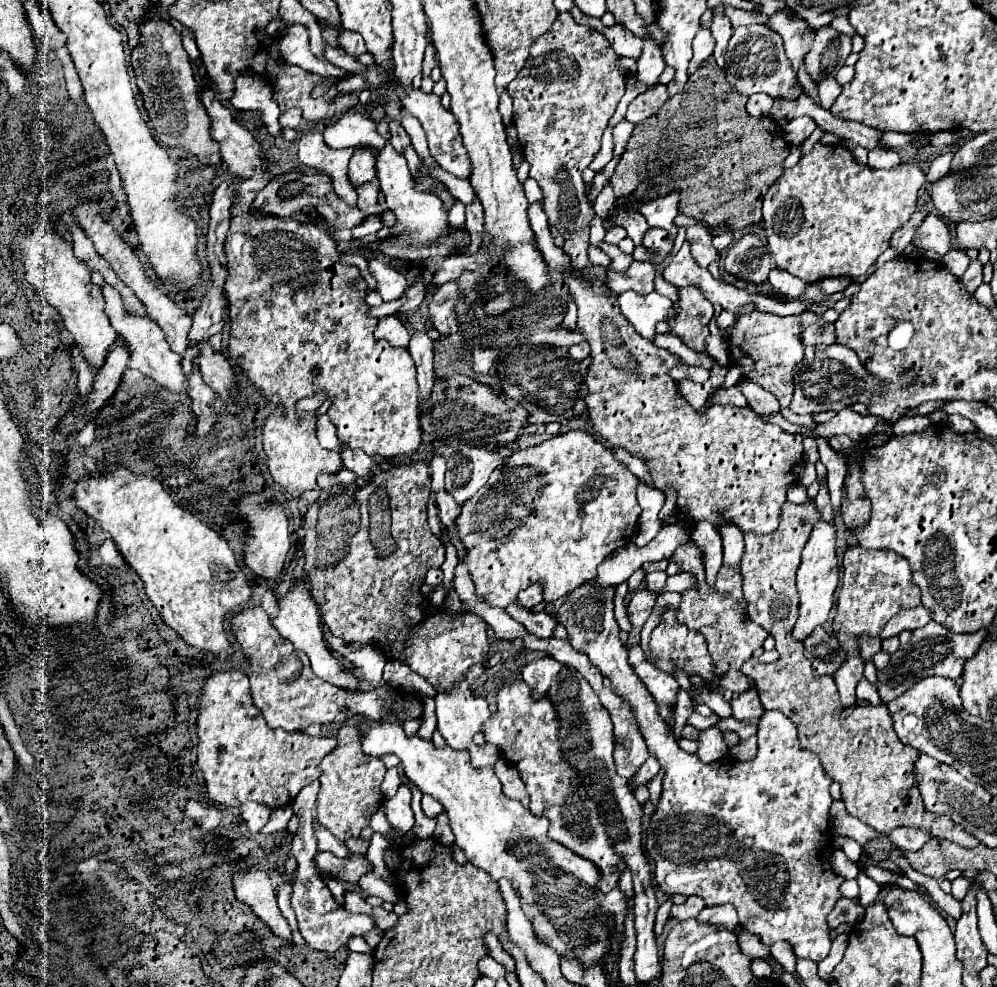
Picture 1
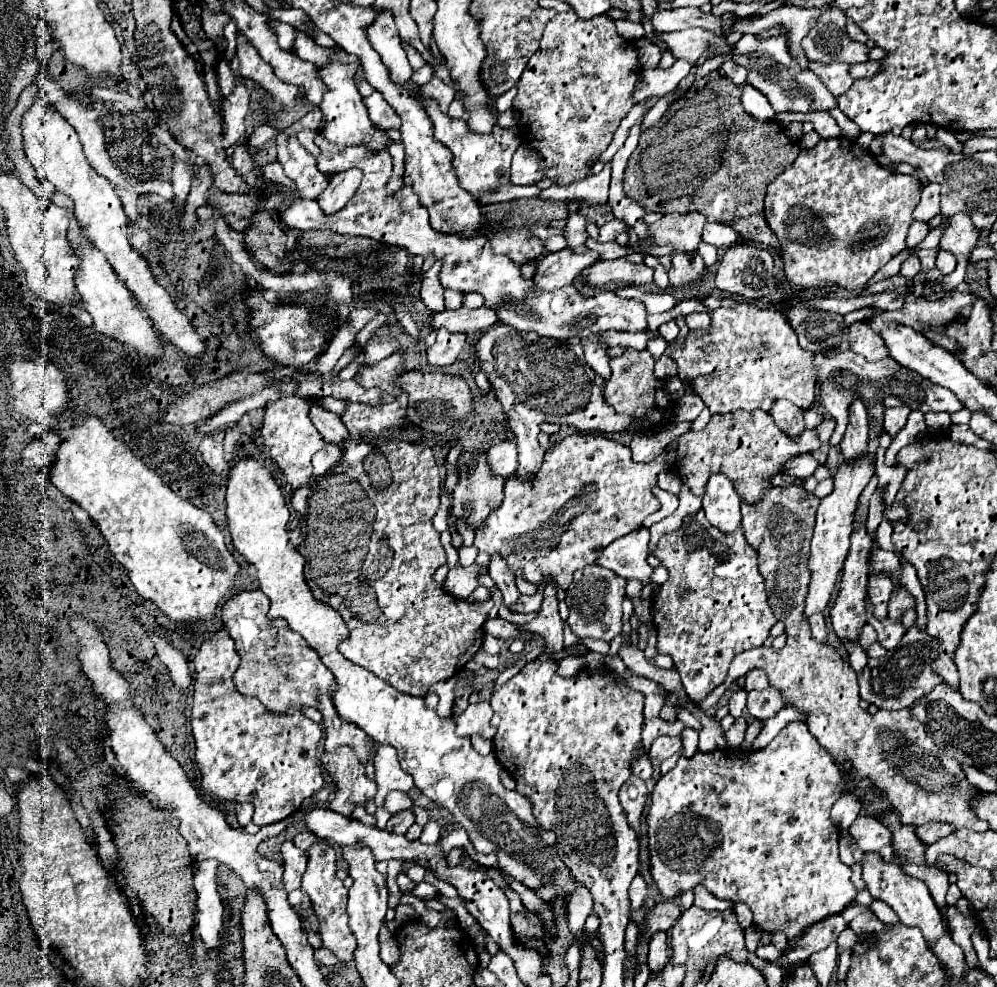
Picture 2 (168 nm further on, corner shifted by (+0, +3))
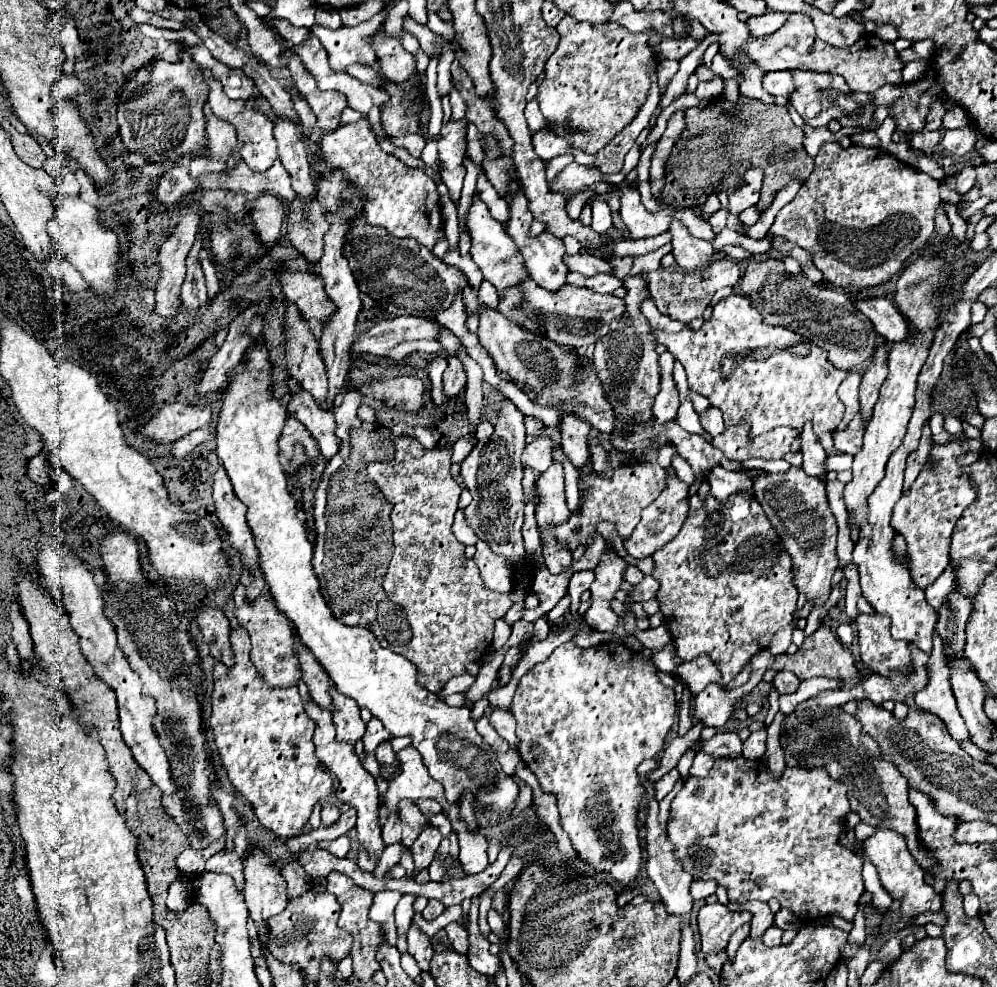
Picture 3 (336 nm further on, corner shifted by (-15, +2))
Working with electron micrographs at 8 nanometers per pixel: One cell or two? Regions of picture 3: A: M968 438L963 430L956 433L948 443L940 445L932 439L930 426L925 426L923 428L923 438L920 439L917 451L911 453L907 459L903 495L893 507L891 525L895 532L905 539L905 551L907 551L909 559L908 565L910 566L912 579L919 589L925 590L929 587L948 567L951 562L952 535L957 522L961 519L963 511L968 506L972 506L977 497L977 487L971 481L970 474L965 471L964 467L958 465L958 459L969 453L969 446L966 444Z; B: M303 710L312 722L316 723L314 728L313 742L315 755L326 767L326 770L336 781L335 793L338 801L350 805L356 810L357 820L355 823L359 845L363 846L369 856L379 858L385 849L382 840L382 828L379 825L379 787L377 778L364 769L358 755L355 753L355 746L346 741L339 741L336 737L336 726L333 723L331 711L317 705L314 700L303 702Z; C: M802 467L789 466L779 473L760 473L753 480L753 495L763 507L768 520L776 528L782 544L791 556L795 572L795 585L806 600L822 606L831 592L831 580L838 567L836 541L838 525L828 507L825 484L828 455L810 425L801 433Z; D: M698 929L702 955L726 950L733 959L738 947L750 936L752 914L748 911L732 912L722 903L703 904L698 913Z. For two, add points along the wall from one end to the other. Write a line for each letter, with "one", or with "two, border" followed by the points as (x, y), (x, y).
A: two, border (932, 439), (926, 461), (907, 490), (903, 492)
B: one
C: two, border (801, 467), (809, 475), (815, 476), (824, 484)
D: two, border (750, 923), (744, 923), (729, 937), (725, 949)

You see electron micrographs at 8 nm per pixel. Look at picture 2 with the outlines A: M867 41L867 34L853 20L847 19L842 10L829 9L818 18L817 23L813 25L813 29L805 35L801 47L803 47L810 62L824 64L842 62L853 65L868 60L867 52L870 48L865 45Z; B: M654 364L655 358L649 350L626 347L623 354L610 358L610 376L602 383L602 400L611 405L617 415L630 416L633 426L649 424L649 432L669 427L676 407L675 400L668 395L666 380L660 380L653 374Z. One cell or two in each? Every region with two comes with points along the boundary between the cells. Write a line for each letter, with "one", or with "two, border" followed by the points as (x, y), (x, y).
A: two, border (848, 19), (844, 25), (846, 33), (853, 40), (864, 43)
B: one

